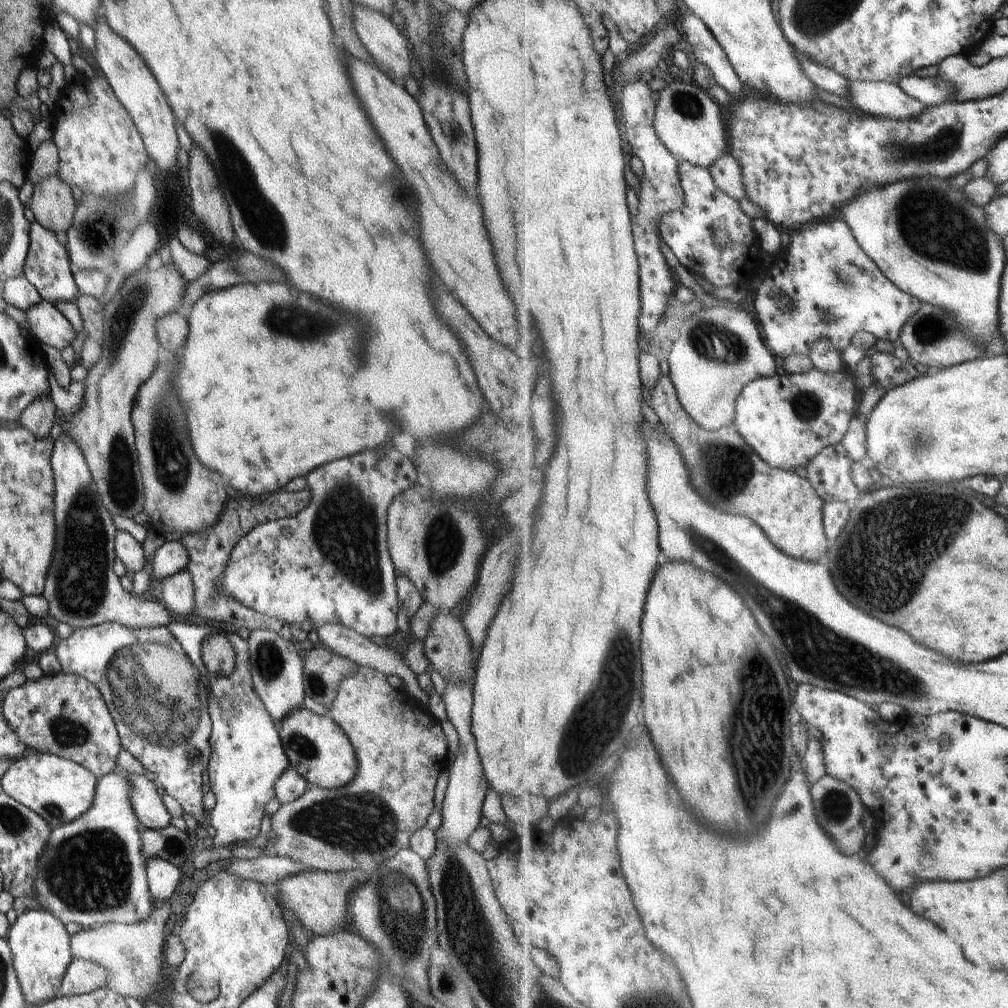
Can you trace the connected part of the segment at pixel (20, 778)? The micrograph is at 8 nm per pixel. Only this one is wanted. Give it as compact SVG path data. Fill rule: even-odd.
M50 753L28 754L17 758L2 776L3 792L41 816L53 830L75 821L92 806L97 776L81 764Z

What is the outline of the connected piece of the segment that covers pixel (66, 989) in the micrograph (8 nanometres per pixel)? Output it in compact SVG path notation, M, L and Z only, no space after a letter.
M73 957L64 973L58 996L89 993L107 986L107 970L93 960Z

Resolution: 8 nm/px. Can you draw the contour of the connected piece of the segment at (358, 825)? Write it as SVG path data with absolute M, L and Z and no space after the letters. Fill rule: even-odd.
M359 667L353 675L342 679L332 708L328 711L328 717L345 732L345 735L351 742L357 758L358 772L354 775L351 783L340 788L325 789L314 786L296 800L281 804L280 809L270 817L271 831L275 834L275 838L268 839L268 844L262 848L263 854L264 856L281 856L286 859L292 859L316 871L341 873L342 871L355 871L356 869L360 869L369 875L377 868L380 868L381 864L396 856L402 849L408 849L410 837L419 828L425 826L427 816L430 816L430 813L434 812L434 788L436 788L438 774L450 766L453 757L448 749L448 738L442 732L438 719L429 712L421 697L412 697L403 689L395 689L387 683L387 678L383 674L368 667Z

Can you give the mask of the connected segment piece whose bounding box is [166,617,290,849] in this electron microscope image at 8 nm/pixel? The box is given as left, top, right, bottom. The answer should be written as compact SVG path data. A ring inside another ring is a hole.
M173 617L166 627L182 645L191 663L198 667L202 675L208 679L210 688L244 688L244 710L240 712L240 720L226 718L220 706L220 696L209 694L212 728L209 736L211 757L207 770L210 791L215 794L216 804L207 814L207 823L216 830L215 837L209 841L210 849L211 847L233 847L250 842L250 840L254 841L261 834L262 817L265 815L264 806L276 797L276 781L283 772L286 772L290 764L279 737L278 726L254 690L249 671L248 641L238 636L238 633L226 634L235 650L234 672L229 677L216 677L205 670L201 657L202 641L215 631L212 625L196 626Z

